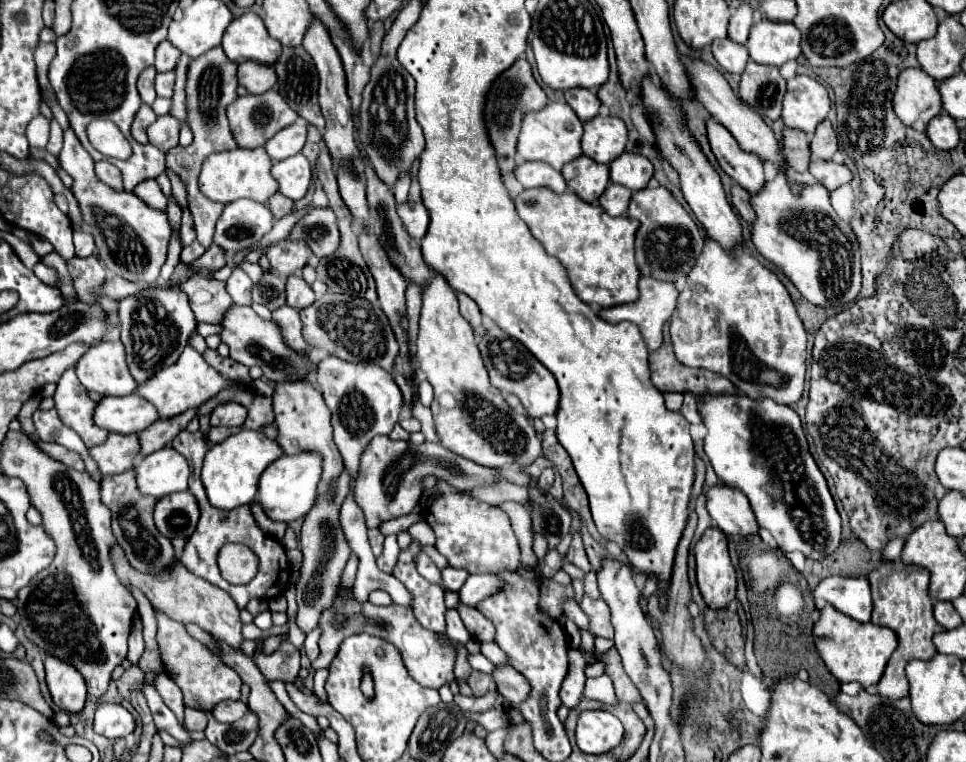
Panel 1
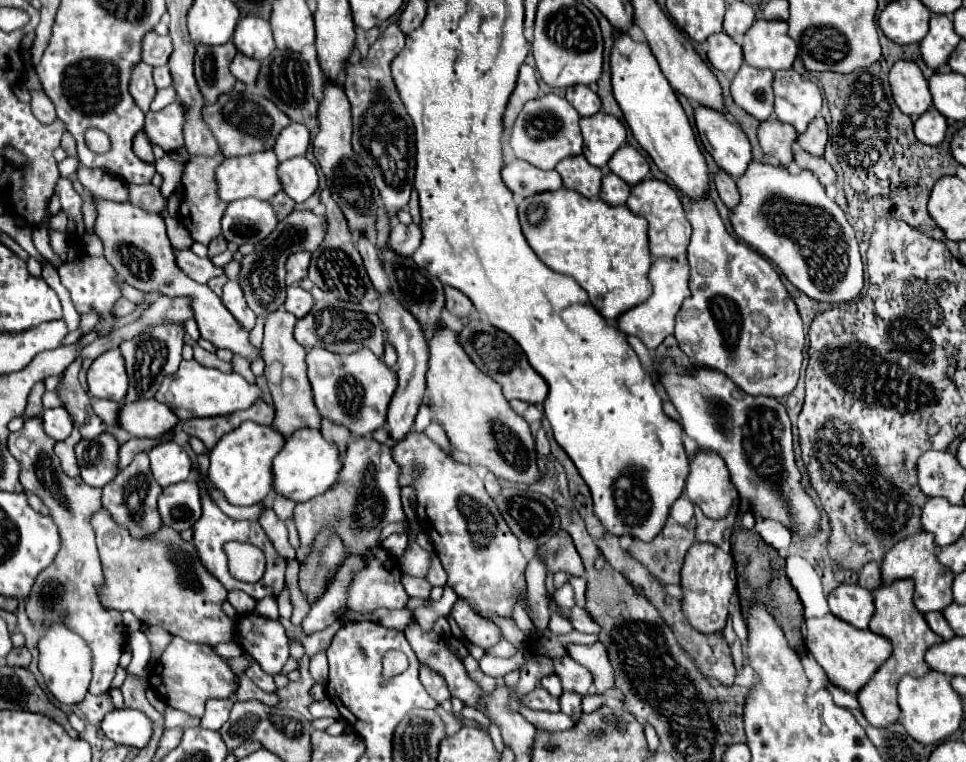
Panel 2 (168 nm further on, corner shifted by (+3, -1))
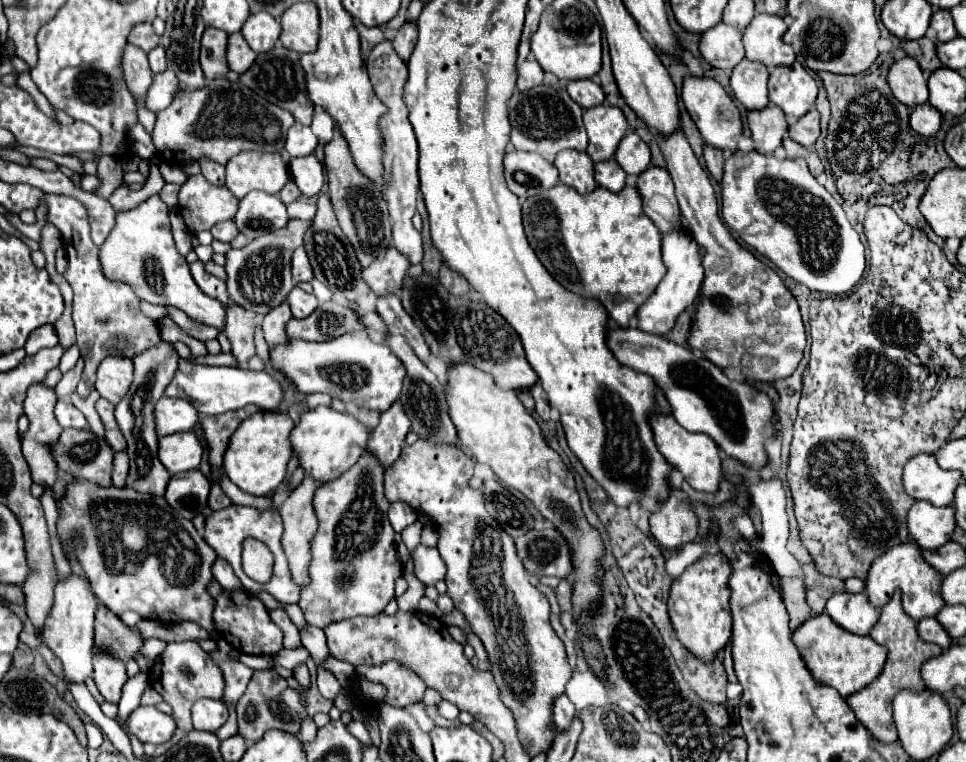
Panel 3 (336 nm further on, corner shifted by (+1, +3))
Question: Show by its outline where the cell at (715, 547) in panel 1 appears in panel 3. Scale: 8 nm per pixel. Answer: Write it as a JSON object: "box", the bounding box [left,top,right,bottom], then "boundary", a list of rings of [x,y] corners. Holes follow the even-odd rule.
{"box":[669,554,731,662],"boundary":[[[723,554],[703,556],[695,564],[683,570],[679,578],[675,578],[669,594],[669,618],[677,640],[693,652],[695,658],[703,662],[711,662],[717,658],[719,650],[731,638],[731,610],[729,610],[729,574],[731,564]]]}

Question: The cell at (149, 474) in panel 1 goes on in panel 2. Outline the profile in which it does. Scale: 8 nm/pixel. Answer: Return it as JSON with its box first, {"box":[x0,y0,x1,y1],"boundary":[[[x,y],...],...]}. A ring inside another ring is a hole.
{"box":[149,440,191,488],"boundary":[[[173,440],[157,444],[153,450],[149,450],[149,460],[153,478],[161,488],[189,480],[191,458]]]}

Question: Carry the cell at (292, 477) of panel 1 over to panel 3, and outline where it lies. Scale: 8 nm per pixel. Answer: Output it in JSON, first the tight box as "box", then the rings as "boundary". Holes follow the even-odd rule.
{"box":[291,406,371,482],"boundary":[[[321,406],[301,414],[299,424],[291,432],[291,444],[293,450],[299,454],[299,464],[305,468],[307,476],[313,476],[323,482],[331,482],[359,460],[359,456],[367,448],[369,434],[371,428],[365,426],[355,414],[337,412],[331,406]]]}

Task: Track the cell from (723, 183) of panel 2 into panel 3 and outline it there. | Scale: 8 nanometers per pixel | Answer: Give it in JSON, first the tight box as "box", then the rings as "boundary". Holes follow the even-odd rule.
{"box":[703,144,723,182],"boundary":[[[703,144],[703,158],[707,162],[707,170],[719,182],[723,176],[723,152],[717,148],[711,148],[709,144]]]}

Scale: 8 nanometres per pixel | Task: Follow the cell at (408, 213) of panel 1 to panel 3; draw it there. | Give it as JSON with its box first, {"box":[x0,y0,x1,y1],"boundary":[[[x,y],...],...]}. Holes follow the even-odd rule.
{"box":[363,246,409,296],"boundary":[[[391,246],[379,260],[375,260],[367,270],[363,270],[363,280],[375,296],[383,296],[387,292],[397,294],[403,286],[407,268],[409,260]]]}

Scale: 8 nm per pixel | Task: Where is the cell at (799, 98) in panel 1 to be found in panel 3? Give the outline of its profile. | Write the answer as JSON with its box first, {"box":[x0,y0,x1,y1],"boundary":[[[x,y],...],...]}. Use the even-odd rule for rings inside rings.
{"box":[769,64,817,122],"boundary":[[[799,64],[777,66],[769,74],[769,100],[779,106],[789,122],[795,122],[815,106],[817,84]]]}

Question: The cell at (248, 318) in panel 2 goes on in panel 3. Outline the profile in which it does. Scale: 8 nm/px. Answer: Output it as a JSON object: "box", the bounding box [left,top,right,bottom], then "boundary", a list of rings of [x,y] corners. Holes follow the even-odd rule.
{"box":[223,304,255,366],"boundary":[[[231,304],[227,310],[225,330],[223,334],[231,342],[231,354],[235,356],[239,366],[245,366],[245,362],[255,356],[255,342],[253,342],[253,330],[255,330],[255,312],[249,312],[237,304]]]}

